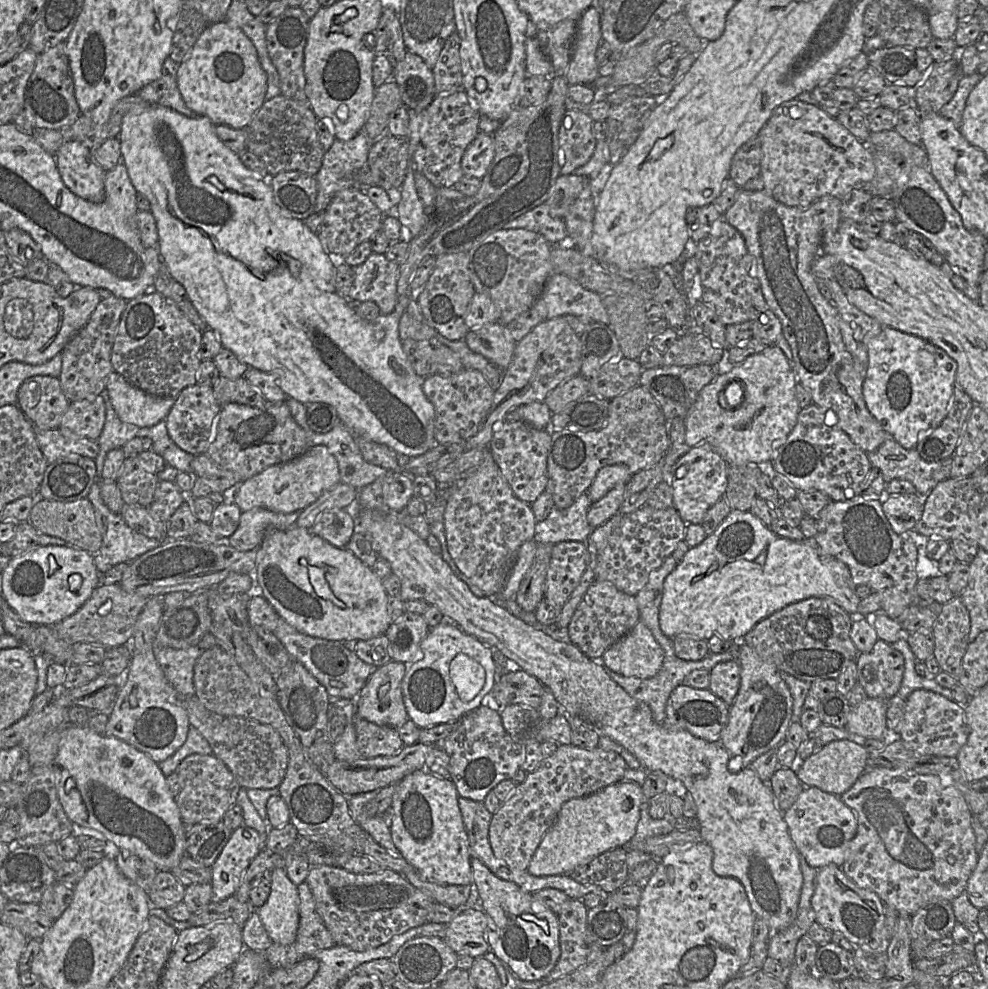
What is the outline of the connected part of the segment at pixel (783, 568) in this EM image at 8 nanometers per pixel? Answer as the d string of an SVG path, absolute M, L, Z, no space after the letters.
M732 510L716 531L712 535L707 536L698 546L690 548L683 560L678 563L675 569L665 578L663 596L659 608L659 625L661 631L670 638L688 636L696 639L708 640L712 636L718 636L724 640L738 642L750 632L757 623L769 617L774 612L781 610L789 604L811 597L831 597L851 616L859 617L857 616L857 609L861 599L856 593L856 586L852 581L848 566L834 557L822 555L813 541L814 539L806 538L802 541L793 541L780 537L750 511L743 512L740 510Z

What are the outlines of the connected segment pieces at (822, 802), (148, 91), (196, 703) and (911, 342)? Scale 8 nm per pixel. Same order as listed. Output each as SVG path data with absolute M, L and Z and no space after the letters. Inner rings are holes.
M804 787L795 803L783 812L783 817L796 849L811 867L820 869L834 863L841 868L845 851L857 832L857 818L840 796L817 787Z
M168 56L163 63L161 77L133 95L139 96L151 104L159 104L175 110L187 117L198 117L186 106L179 92L177 87L178 67L179 64L172 61Z
M197 697L181 699L189 715L190 726L195 727L208 741L213 754L225 763L242 788L279 787L286 775L289 754L282 737L272 726L246 717L232 716L217 721Z
M884 327L879 335L872 338L868 342L868 368L862 386L862 393L867 409L873 415L873 417L879 422L882 428L893 436L896 442L898 442L902 447L906 449L912 449L912 448L915 449L918 440L921 440L923 437L934 431L941 424L941 422L947 415L948 408L950 405L950 399L954 391L954 384L956 381L956 371L957 371L957 362L951 356L949 356L949 354L945 350L943 350L939 346L919 336L905 333L892 327ZM922 349L927 350L928 352L932 353L935 356L936 361L935 366L933 368L925 369L919 364L918 352Z

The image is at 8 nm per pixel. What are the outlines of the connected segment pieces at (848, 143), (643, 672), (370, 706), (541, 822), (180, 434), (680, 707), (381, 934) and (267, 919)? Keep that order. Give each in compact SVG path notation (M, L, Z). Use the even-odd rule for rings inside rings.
M798 99L789 100L778 106L766 122L766 124L759 131L758 137L761 140L762 149L761 171L759 176L761 177L764 183L763 190L776 201L786 206L807 207L814 201L826 196L833 196L841 199L855 187L861 186L862 184L871 181L876 173L873 155L868 149L866 143L859 141L847 129L845 129L837 121L837 119L834 119L831 116L829 116L820 106L804 103Z
M638 621L635 626L600 658L604 669L625 677L650 678L662 667L664 651L649 628Z
M390 661L370 676L358 694L358 713L380 726L401 727L408 719L402 693L406 665Z
M560 744L553 754L541 761L535 771L527 774L522 783L516 784L504 805L493 814L489 841L495 857L504 860L511 869L527 870L562 805L570 799L590 795L623 780L627 768L624 758L614 751Z
M195 384L184 388L166 417L169 437L179 448L193 456L206 454L217 432L220 410L212 387Z
M681 684L673 689L667 700L663 725L669 729L686 730L709 742L719 742L728 721L729 709L730 706L708 688L698 689Z
M313 866L309 870L306 883L313 893L317 912L335 943L360 952L381 946L394 936L427 923L428 913L435 902L391 869L371 874L356 874L338 866Z
M285 869L270 871L271 891L267 901L255 908L273 943L291 945L299 925L299 895L297 886L288 878Z

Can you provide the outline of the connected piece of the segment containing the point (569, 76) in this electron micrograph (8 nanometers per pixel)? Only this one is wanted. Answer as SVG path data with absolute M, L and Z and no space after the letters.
M590 6L578 19L571 61L564 75L570 85L590 85L600 76L596 50L602 41L601 9Z

